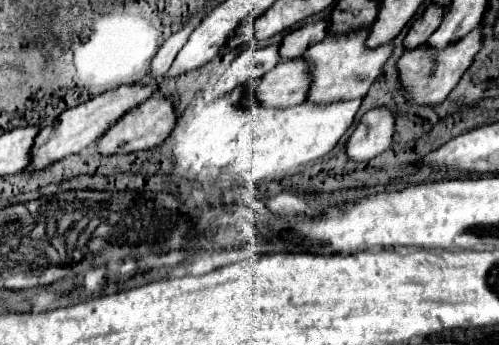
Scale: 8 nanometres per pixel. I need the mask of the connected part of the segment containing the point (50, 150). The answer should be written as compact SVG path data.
M143 83L119 85L73 109L63 111L51 125L47 125L47 127L43 127L43 131L39 131L39 139L35 139L35 163L31 163L31 167L27 167L27 169L29 171L43 169L53 161L59 161L71 153L79 153L79 151L95 145L109 127L113 127L127 111L131 111L133 107L137 107L143 101L147 101L149 97L153 97L157 93L157 89L159 89L157 85L143 85Z

